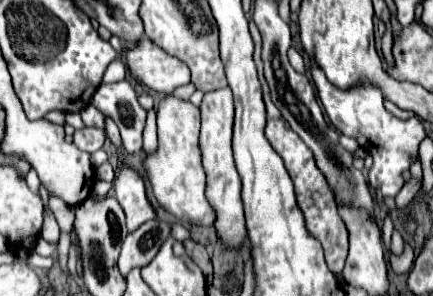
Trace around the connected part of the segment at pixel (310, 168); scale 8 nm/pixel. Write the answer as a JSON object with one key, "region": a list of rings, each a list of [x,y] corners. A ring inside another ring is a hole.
{"region":[[[253,21],[249,22],[249,29],[254,40],[253,59],[257,67],[258,78],[262,85],[263,99],[266,103],[266,111],[268,111],[268,123],[266,123],[266,137],[272,143],[274,151],[284,159],[284,165],[288,167],[288,173],[294,181],[294,189],[296,189],[296,197],[298,197],[298,205],[306,217],[306,227],[308,231],[322,243],[324,253],[326,253],[326,263],[334,273],[340,273],[344,269],[344,261],[348,257],[348,231],[344,221],[340,219],[336,201],[334,201],[334,193],[332,189],[326,185],[326,177],[320,173],[320,169],[314,163],[312,151],[304,145],[304,141],[288,127],[288,123],[282,119],[278,107],[272,103],[270,99],[270,89],[264,77],[264,65],[261,59],[262,39],[260,32]]]}

